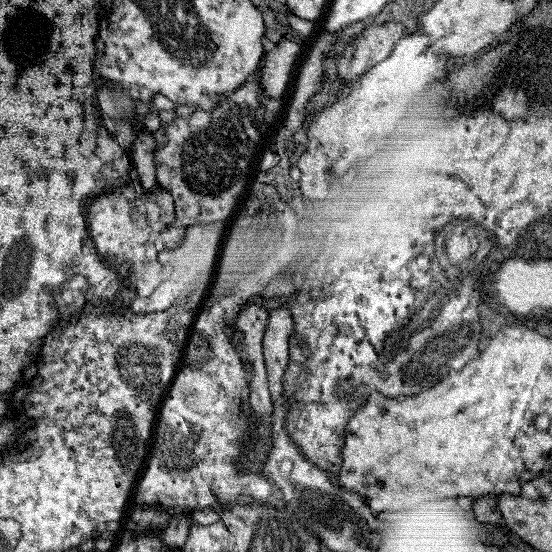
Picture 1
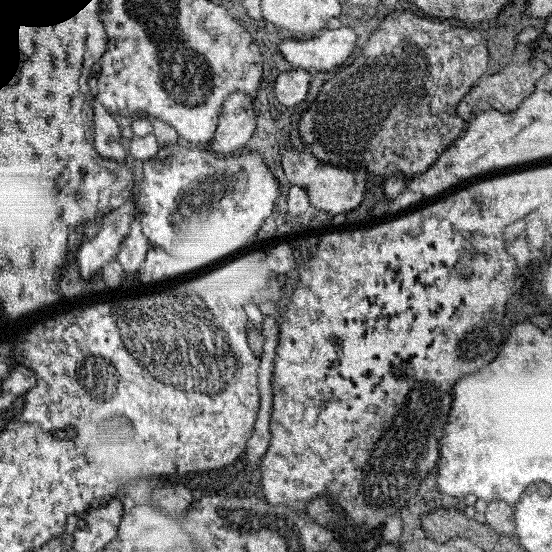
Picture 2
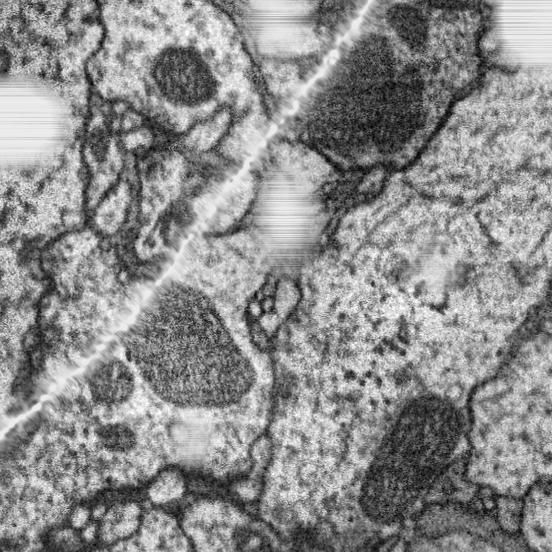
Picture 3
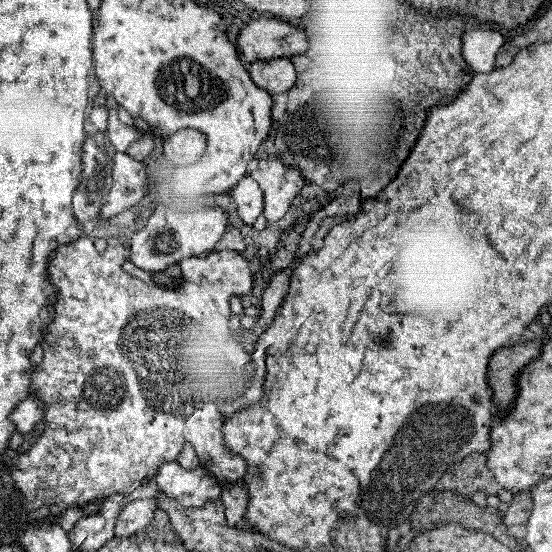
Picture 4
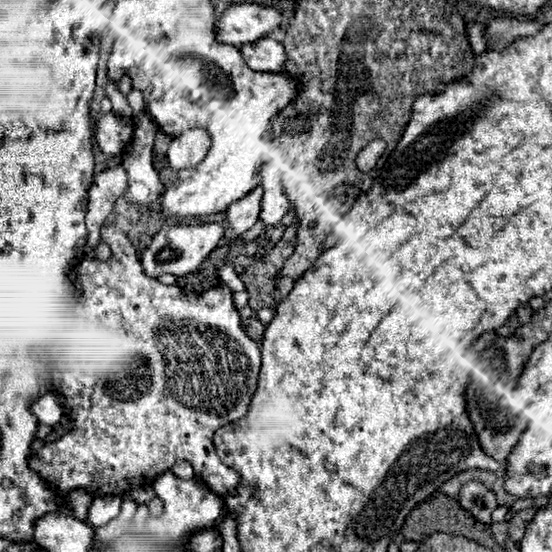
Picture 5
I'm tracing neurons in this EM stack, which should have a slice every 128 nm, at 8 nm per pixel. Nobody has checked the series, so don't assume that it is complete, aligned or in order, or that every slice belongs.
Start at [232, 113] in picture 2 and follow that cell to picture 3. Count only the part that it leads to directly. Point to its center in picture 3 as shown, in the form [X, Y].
[205, 136]

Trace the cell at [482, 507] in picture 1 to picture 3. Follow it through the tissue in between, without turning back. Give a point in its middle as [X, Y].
[509, 510]

